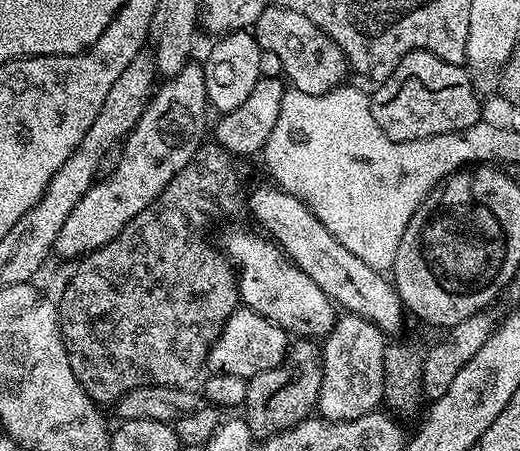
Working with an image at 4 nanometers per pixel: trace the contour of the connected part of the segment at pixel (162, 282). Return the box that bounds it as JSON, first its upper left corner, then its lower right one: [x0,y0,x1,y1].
[57,144,245,404]

